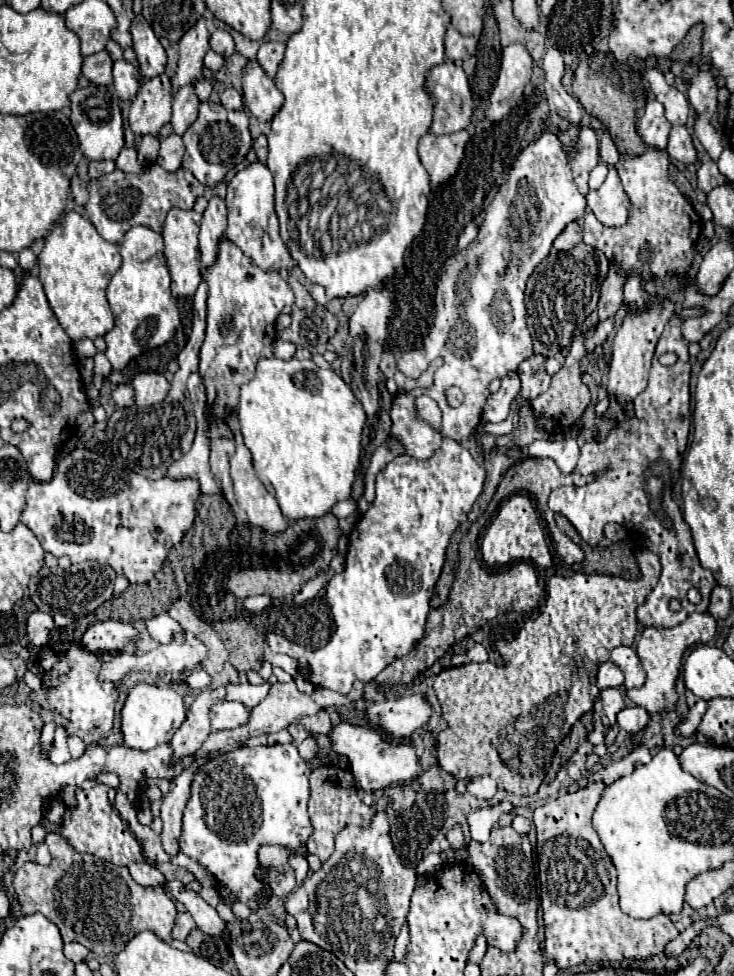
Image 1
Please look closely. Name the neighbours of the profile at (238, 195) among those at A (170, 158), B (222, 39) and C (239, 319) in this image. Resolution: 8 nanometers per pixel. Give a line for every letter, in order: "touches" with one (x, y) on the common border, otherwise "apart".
A: apart
B: apart
C: touches (250, 259)

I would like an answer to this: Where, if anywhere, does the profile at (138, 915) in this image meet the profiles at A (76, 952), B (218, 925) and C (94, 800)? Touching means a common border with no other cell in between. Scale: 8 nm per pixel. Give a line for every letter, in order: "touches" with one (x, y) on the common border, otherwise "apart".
A: touches (80, 943)
B: touches (170, 895)
C: touches (89, 853)

